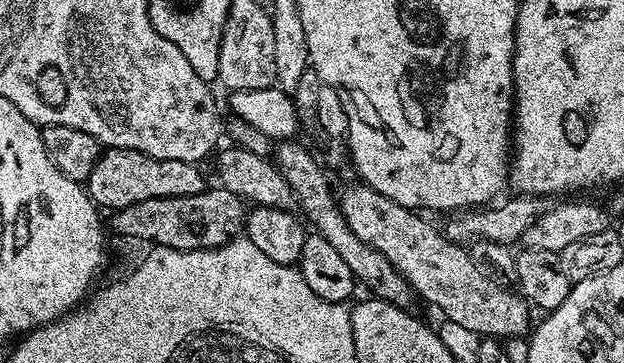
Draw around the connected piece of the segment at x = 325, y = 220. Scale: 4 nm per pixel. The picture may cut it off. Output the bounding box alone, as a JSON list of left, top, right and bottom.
[272,141,416,308]

